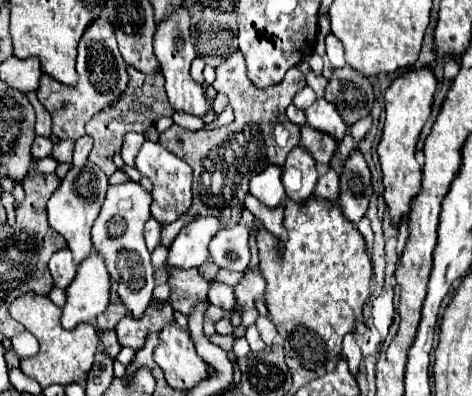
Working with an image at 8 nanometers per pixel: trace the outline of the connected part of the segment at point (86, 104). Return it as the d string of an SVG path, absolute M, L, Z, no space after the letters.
M98 17L98 21L94 21L94 25L88 29L88 33L84 33L78 45L78 75L80 79L76 87L60 85L46 75L42 75L40 79L38 99L52 115L52 133L60 139L80 139L84 135L84 125L90 121L90 117L116 101L126 89L126 63L118 51L114 29L106 17Z

